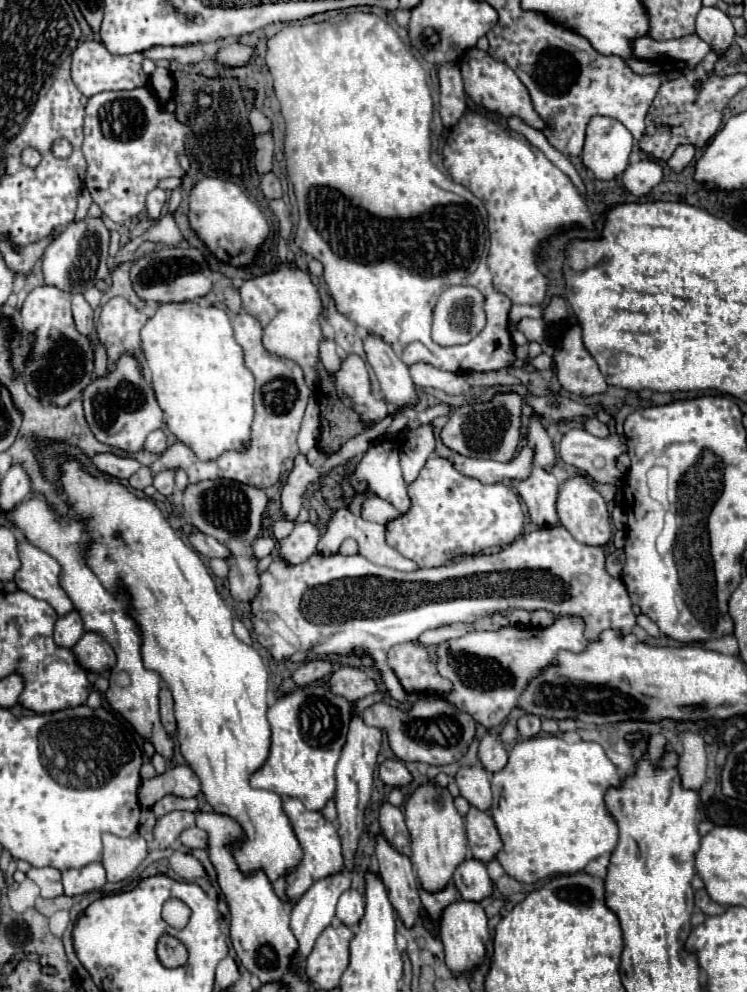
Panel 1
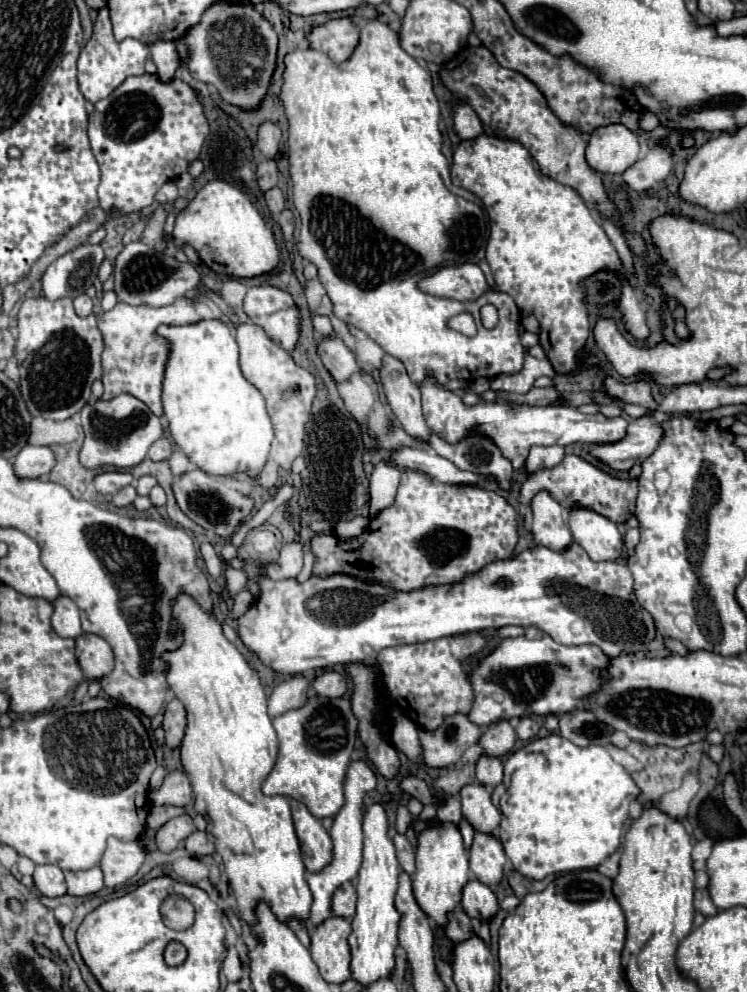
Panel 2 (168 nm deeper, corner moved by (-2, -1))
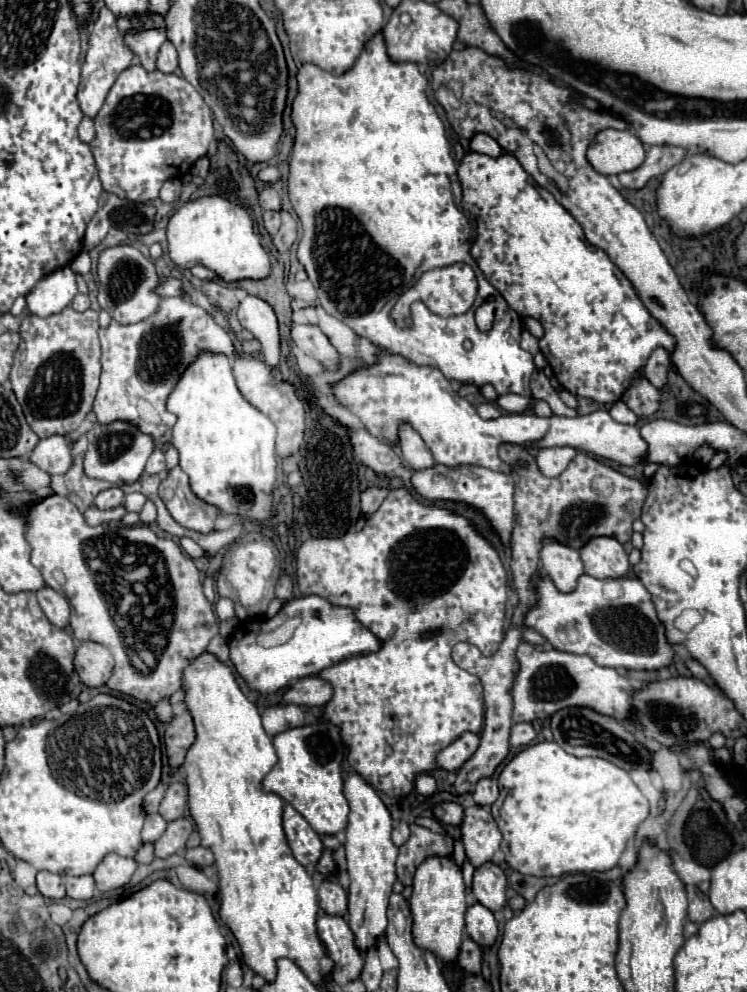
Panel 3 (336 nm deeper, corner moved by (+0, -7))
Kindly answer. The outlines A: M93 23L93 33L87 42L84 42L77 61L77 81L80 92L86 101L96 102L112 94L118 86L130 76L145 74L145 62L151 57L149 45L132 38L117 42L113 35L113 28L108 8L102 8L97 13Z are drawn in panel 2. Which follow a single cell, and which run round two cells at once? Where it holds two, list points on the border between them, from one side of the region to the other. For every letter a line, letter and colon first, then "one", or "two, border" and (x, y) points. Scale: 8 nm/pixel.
A: one

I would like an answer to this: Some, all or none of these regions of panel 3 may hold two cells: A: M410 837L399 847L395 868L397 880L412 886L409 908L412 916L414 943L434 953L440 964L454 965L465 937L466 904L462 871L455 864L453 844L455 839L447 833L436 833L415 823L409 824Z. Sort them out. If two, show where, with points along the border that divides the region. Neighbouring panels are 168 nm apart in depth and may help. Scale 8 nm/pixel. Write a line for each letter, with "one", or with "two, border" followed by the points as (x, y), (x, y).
A: two, border (450, 858), (443, 856), (428, 857), (414, 871), (412, 886)

